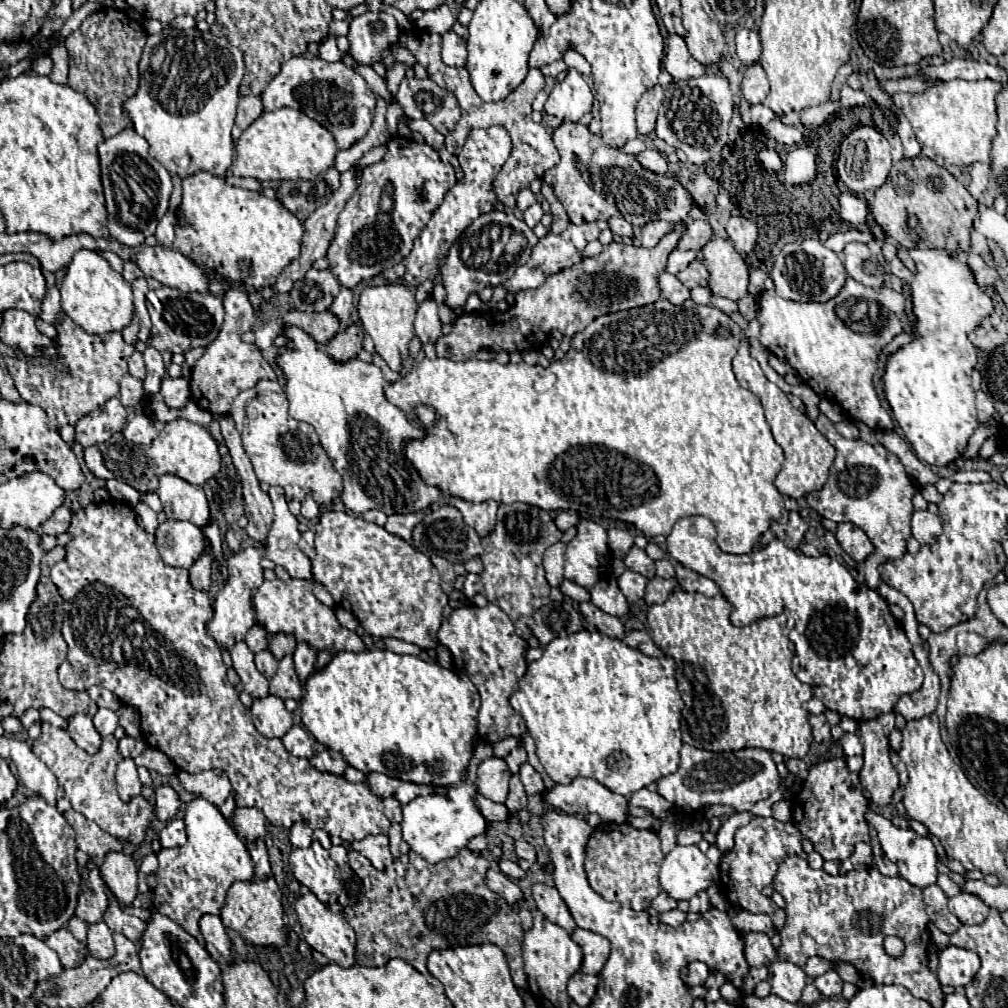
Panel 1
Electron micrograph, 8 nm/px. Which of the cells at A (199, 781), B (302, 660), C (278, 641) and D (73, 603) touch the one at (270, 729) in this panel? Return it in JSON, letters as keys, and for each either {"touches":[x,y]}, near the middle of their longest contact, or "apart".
{"A":"apart","B":"apart","C":"apart","D":{"touches":[258,730]}}

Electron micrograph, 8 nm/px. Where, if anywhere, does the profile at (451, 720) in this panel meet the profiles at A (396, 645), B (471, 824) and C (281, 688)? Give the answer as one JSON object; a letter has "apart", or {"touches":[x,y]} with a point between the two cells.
{"A":{"touches":[401,653]},"B":{"touches":[467,767]},"C":{"touches":[301,692]}}

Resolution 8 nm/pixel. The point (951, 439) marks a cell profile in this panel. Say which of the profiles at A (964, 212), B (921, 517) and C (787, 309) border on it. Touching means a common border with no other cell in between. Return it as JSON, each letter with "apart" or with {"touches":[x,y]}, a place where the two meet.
{"A":{"touches":[937,247]},"B":"apart","C":{"touches":[910,322]}}

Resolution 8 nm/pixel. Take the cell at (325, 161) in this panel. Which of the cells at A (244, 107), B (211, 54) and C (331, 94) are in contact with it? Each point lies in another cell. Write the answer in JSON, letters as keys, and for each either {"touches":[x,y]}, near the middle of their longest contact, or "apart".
{"A":{"touches":[249,125]},"B":{"touches":[233,157]},"C":{"touches":[308,117]}}

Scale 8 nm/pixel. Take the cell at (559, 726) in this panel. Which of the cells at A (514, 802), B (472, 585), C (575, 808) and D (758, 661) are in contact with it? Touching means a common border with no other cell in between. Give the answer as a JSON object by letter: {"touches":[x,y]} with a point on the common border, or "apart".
{"A":"apart","B":"apart","C":{"touches":[596,781]},"D":{"touches":[672,657]}}

